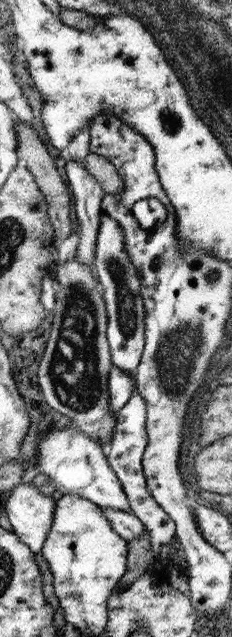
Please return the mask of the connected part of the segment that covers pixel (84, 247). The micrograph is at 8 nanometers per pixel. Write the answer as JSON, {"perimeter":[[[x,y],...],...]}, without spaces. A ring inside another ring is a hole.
{"perimeter":[[[70,159],[65,168],[66,176],[69,178],[68,184],[72,188],[72,206],[76,209],[76,217],[80,224],[77,233],[79,243],[75,255],[94,273],[93,260],[96,259],[96,240],[103,213],[101,208],[103,188],[86,170],[83,160]]]}

